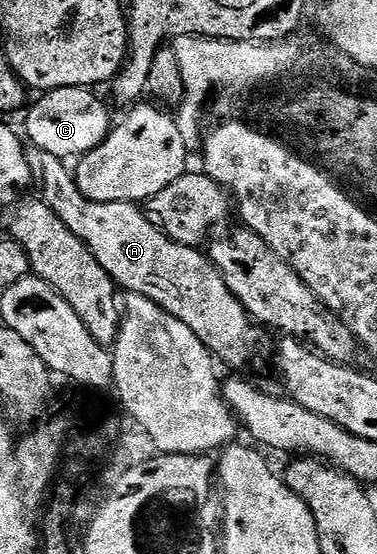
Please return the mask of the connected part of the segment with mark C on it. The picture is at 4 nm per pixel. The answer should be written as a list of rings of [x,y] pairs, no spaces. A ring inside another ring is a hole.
[[[62,87],[61,89],[42,92],[42,94],[36,98],[39,100],[37,100],[32,107],[30,104],[25,111],[25,116],[27,115],[27,135],[25,131],[26,142],[30,144],[34,150],[44,151],[64,161],[70,160],[70,155],[82,157],[85,153],[97,149],[97,145],[101,145],[101,143],[107,139],[107,135],[112,131],[113,120],[111,121],[110,109],[107,108],[95,94],[96,92],[94,90],[85,87]]]

